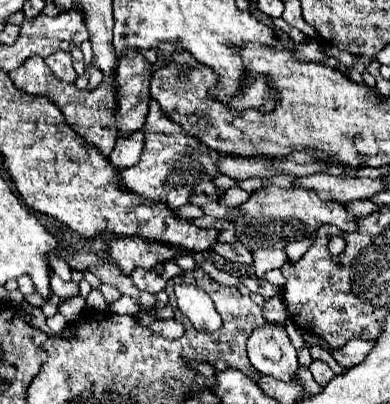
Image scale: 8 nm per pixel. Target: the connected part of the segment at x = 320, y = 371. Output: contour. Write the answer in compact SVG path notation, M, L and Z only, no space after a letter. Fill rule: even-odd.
M313 361L311 363L311 367L309 367L309 371L313 373L313 377L315 377L315 381L319 383L319 385L327 385L333 377L335 377L335 373L329 369L329 365L325 365L323 361Z

